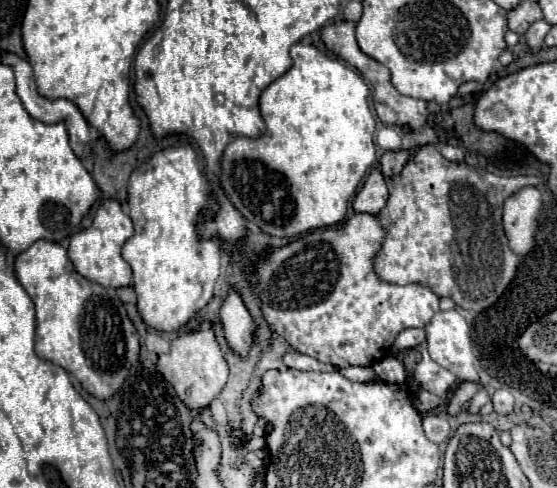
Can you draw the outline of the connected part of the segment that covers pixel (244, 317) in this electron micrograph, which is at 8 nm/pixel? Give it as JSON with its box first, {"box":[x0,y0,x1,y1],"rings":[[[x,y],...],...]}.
{"box":[218,288,258,358],"rings":[[[228,288],[226,298],[224,298],[218,314],[220,314],[222,328],[224,328],[226,344],[230,346],[230,350],[234,354],[240,354],[242,358],[246,358],[252,344],[254,344],[258,326],[252,320],[252,316],[250,316],[250,312],[248,312],[238,290]]]}

